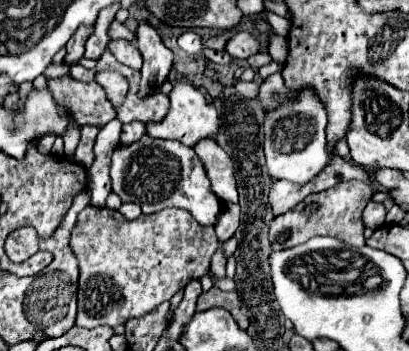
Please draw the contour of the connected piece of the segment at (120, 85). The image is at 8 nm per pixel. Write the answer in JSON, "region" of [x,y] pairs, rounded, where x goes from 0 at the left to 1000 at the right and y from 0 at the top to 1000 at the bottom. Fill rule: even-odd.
{"region":[[[244,202],[244,208],[235,208],[235,231],[254,248],[269,293],[284,311],[313,265],[313,231],[298,225],[293,208],[284,208],[284,202],[254,202],[254,208]]]}

